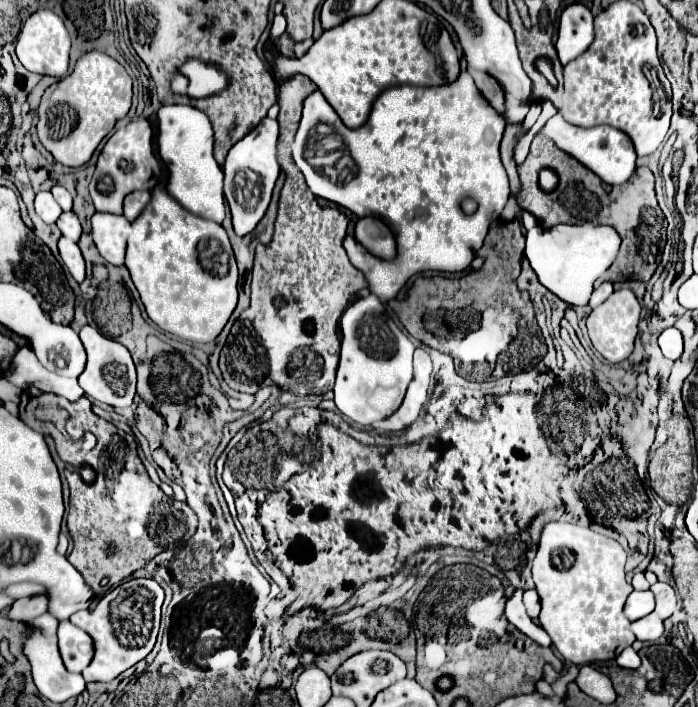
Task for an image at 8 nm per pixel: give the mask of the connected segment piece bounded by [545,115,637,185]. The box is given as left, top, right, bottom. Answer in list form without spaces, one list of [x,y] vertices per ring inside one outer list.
[[[555,115],[545,123],[545,133],[553,139],[553,143],[559,149],[575,157],[579,163],[583,163],[587,169],[591,169],[595,175],[599,175],[609,185],[623,185],[635,171],[637,155],[635,155],[635,147],[631,139],[623,131],[611,125],[577,127],[573,123],[567,123],[561,115]]]

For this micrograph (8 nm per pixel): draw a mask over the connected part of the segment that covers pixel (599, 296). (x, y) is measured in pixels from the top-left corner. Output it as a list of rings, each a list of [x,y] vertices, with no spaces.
[[[607,281],[607,283],[601,283],[601,285],[593,291],[589,305],[591,305],[591,307],[597,307],[597,305],[603,303],[611,293],[613,293],[613,283],[609,283],[609,281]]]

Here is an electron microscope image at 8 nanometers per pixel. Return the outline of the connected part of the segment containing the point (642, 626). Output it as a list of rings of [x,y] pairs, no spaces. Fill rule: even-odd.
[[[651,613],[639,621],[633,621],[631,623],[631,629],[635,633],[635,637],[639,641],[655,641],[663,635],[665,627],[663,627],[663,619],[657,617],[657,613]]]

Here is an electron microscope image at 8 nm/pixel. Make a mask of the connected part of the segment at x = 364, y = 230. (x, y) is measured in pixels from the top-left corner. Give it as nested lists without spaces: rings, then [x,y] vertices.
[[[361,217],[355,223],[355,237],[381,259],[391,259],[395,255],[395,237],[391,229],[377,217]]]

